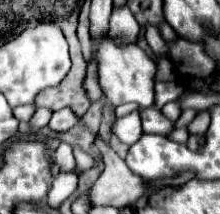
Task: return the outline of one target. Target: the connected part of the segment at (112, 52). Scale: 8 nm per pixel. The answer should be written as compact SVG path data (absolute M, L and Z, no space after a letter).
M107 36L101 46L99 46L99 82L105 92L105 98L113 104L125 104L125 102L135 102L139 108L151 108L155 104L155 72L157 66L155 62L137 46L115 46L113 40Z

